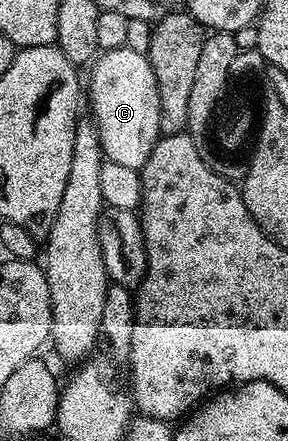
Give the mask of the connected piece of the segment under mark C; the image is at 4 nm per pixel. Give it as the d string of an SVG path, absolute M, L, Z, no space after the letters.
M123 46L105 50L91 63L92 79L86 82L86 98L92 101L91 117L100 133L100 147L105 159L125 168L140 171L150 160L160 133L160 96L158 80L147 54Z

